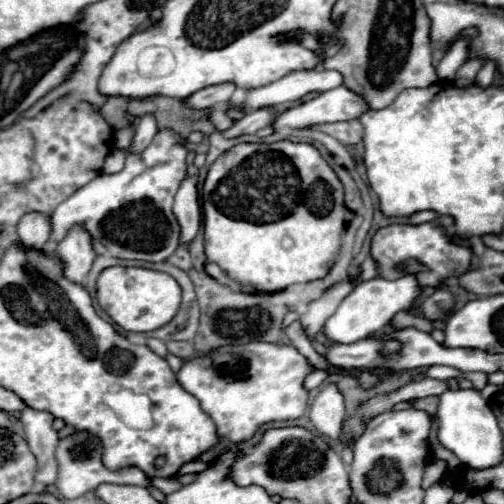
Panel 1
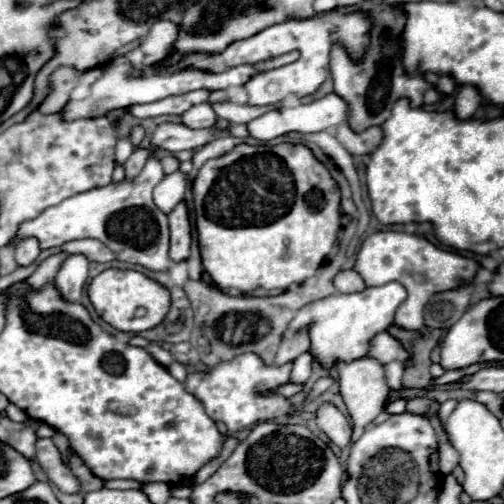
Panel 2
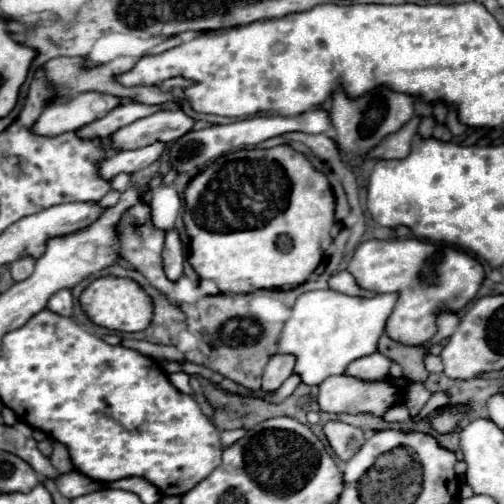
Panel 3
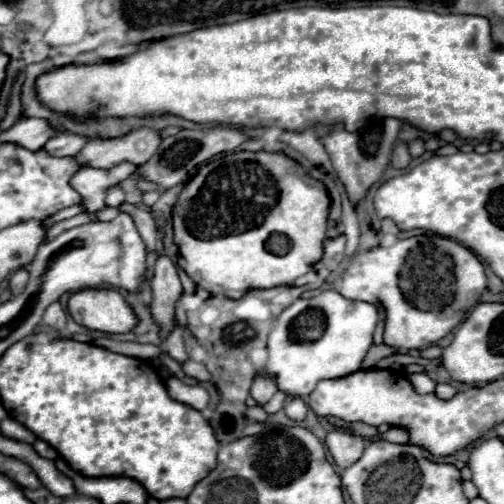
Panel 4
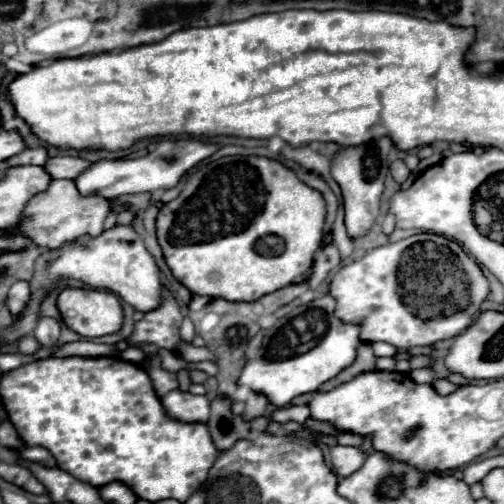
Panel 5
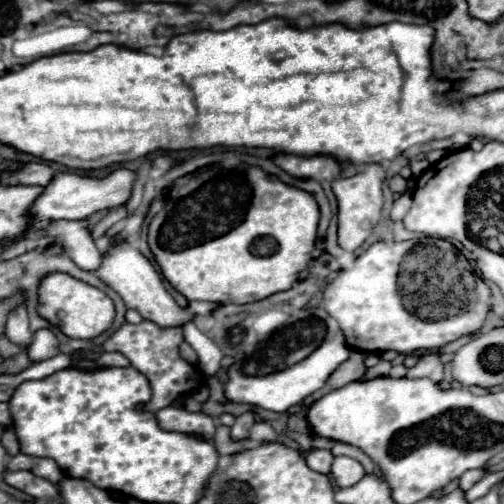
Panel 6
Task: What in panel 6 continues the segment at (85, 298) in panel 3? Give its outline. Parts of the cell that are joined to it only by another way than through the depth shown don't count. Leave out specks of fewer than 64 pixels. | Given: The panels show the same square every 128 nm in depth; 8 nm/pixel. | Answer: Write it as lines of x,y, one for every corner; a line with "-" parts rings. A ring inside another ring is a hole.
62,272
46,276
40,284
38,294
40,294
38,298
40,316
50,320
70,338
96,338
112,326
112,320
116,316
114,302
102,290

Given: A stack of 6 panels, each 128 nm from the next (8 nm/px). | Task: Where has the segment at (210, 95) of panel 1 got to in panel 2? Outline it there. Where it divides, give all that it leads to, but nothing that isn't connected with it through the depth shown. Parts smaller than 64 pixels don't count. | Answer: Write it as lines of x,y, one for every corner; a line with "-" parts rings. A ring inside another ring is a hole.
194,90
194,92
180,94
180,96
158,100
152,104
132,106
128,108
128,112
132,112
136,118
152,118
152,116
162,116
162,114
184,114
192,106
208,102
208,98
210,98
210,90

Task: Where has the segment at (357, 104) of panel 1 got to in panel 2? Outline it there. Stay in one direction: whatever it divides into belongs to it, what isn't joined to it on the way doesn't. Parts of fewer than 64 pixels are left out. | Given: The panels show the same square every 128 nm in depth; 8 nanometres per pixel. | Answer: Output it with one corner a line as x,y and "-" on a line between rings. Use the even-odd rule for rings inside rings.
332,92
332,94
326,94
324,98
318,98
308,104
300,104
296,108
272,110
272,112
248,122
248,130
250,130
250,136
256,140
272,140
272,138
288,134
288,132
322,132
322,130
328,130
330,126
338,126
346,120
348,120
348,104
344,98
340,98
338,94

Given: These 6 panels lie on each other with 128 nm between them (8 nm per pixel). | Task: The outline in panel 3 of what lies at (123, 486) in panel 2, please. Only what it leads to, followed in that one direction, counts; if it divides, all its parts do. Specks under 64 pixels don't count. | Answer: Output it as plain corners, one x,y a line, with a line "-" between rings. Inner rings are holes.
78,470
68,472
68,474
60,474
54,482
56,482
58,490
60,490
66,498
78,498
78,496
82,496
82,494
90,494
90,492
96,492
96,490
106,488
104,482
94,482
92,478
84,476
84,474
78,472

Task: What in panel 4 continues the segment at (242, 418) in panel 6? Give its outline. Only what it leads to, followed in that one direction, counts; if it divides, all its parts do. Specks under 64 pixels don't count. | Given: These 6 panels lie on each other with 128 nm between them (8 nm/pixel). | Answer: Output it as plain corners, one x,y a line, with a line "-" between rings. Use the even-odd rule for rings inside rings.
258,374
256,376
256,380
254,380
254,384
252,384
252,396
254,396
254,400
258,402
258,404
266,404
274,394
276,394
276,390
278,390
278,386
276,386
276,378
274,376
270,376
270,374

